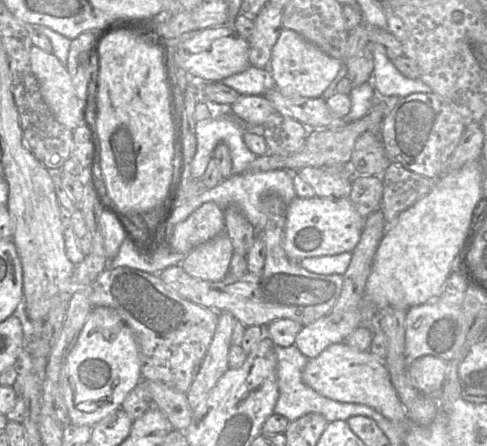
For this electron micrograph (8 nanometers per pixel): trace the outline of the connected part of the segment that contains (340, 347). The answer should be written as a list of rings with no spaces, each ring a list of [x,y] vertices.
[[[344,342],[333,343],[317,357],[308,359],[302,371],[302,380],[322,396],[332,400],[370,406],[397,423],[407,420],[406,411],[392,385],[385,361],[369,351],[356,350]]]

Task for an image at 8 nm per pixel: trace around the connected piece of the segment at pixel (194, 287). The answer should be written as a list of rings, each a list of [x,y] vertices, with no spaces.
[[[278,193],[261,197],[261,211],[266,215],[264,228],[257,233],[266,247],[265,265],[261,274],[245,273],[242,277],[224,277],[213,282],[194,278],[180,265],[170,266],[158,275],[183,298],[217,312],[229,312],[246,327],[265,327],[277,319],[292,319],[307,325],[326,316],[335,305],[343,287],[343,275],[310,272],[298,261],[289,258],[283,246],[287,204]]]

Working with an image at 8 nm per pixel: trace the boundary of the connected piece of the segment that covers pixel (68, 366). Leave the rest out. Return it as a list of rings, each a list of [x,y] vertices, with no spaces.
[[[93,307],[62,369],[63,397],[71,423],[93,427],[121,408],[128,393],[141,379],[138,350],[132,331],[115,309]]]

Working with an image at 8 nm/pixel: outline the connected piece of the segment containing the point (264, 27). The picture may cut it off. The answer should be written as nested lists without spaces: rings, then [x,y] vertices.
[[[265,5],[254,19],[254,30],[247,39],[249,63],[257,68],[268,67],[272,49],[281,33],[283,8]]]

